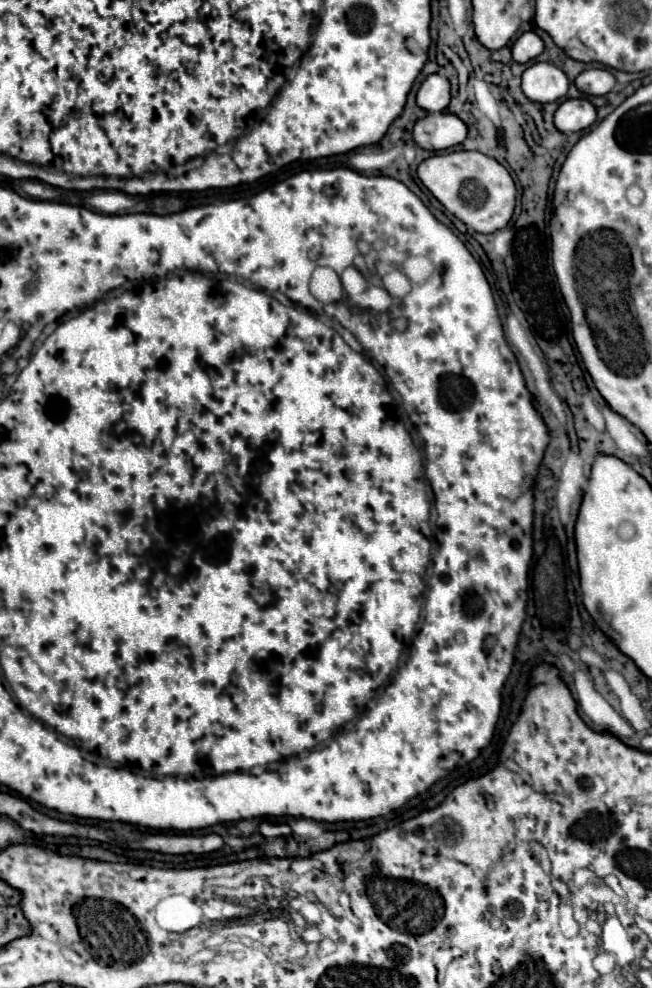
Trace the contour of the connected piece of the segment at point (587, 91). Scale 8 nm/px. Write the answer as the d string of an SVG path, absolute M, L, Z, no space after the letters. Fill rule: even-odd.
M588 69L582 71L574 83L584 95L606 95L616 85L616 79L606 69Z

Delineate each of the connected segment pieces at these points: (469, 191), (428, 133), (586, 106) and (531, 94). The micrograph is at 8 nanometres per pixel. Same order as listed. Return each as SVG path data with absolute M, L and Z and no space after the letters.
M452 151L428 157L420 163L418 177L452 215L478 233L494 233L506 227L514 213L516 187L510 173L496 159L479 151Z
M432 113L416 121L412 137L426 151L442 151L466 139L466 125L452 113Z
M568 99L554 113L554 125L562 133L584 131L596 121L596 107L588 99Z
M534 63L522 73L522 91L530 101L552 103L568 93L568 77L552 63Z

